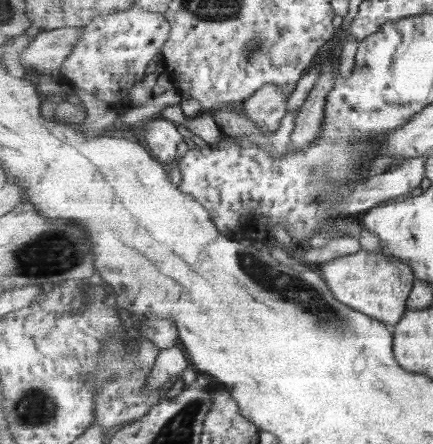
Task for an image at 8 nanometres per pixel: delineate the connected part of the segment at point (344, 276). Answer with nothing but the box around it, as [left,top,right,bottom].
[317,250,417,328]

